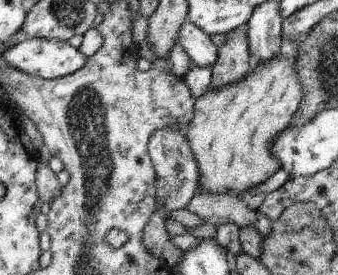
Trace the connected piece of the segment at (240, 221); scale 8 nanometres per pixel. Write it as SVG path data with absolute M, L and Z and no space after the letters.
M202 189L188 202L186 209L216 226L233 223L240 229L254 226L257 210L248 207L247 198L234 194L211 194Z

